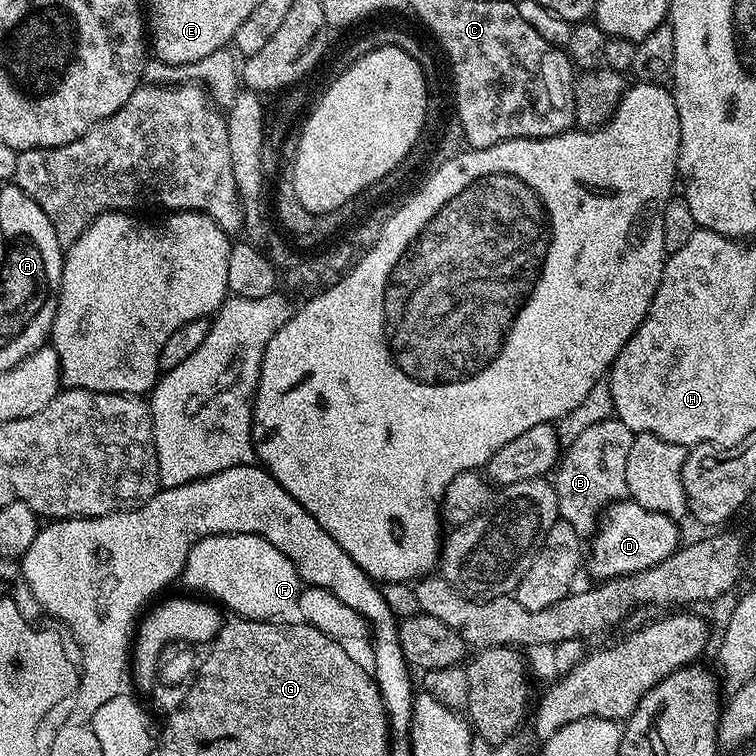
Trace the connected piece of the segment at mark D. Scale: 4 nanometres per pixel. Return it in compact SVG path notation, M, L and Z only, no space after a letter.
M631 498L609 504L590 540L591 573L601 581L606 581L613 576L629 576L658 566L681 547L680 528L676 524L679 523L673 517L646 510L646 506L638 506L638 502Z

